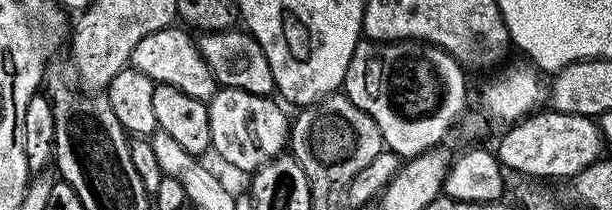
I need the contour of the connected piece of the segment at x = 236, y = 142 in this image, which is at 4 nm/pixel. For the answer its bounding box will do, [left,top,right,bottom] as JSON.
[208,88,291,175]

